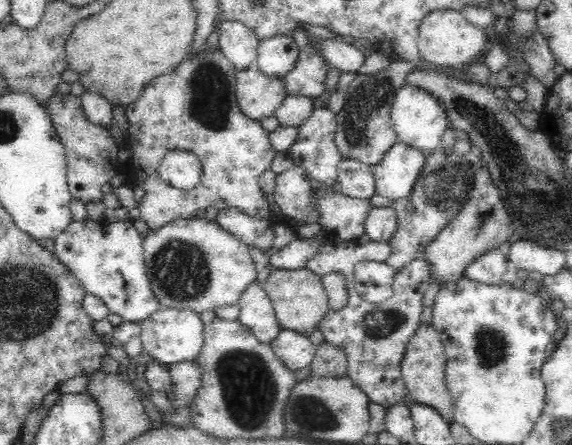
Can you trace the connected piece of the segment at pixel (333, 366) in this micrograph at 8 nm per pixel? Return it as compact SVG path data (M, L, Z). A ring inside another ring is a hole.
M320 343L315 347L313 362L310 364L311 375L316 378L342 378L348 376L346 353L330 343Z

